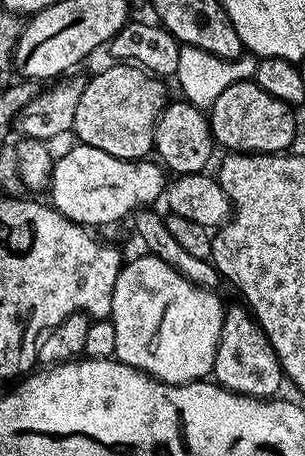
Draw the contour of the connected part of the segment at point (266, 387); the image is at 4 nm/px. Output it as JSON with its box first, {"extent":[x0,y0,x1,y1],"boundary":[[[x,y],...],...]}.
{"extent":[213,302,285,399],"boundary":[[[242,302],[235,303],[223,312],[223,324],[221,325],[221,337],[217,341],[217,357],[213,361],[213,379],[219,386],[229,389],[238,395],[248,395],[254,399],[270,399],[278,396],[279,391],[285,387],[283,366],[279,363],[279,354],[273,349],[269,337],[263,332],[263,327],[251,314],[251,308]]]}

